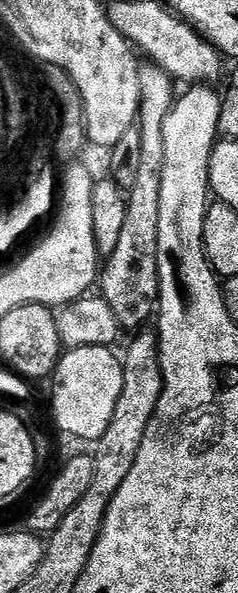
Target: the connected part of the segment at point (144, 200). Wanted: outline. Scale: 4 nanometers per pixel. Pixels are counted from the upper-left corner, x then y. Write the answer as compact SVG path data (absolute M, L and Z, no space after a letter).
M152 65L141 67L139 89L141 110L139 126L143 137L143 158L137 166L135 185L127 191L127 221L123 221L123 233L109 259L104 260L99 275L99 295L111 307L120 326L141 329L154 318L155 308L161 294L157 272L157 250L159 249L159 185L163 173L163 121L173 107L174 80L166 71Z

